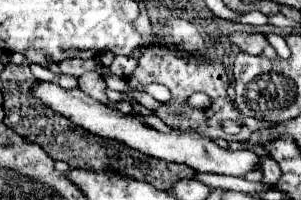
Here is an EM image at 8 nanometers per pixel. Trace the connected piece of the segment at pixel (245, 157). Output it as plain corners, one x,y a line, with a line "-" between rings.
40,82
38,86
34,86
32,90
34,96
38,96
46,106
50,106
52,110
60,112
66,118
72,118
74,124
82,126
84,130
104,136
104,138
114,138
120,142
126,142
128,146
132,146
134,150
140,150
148,156
154,158
162,158
168,162
182,162
188,164
194,170
200,172
216,172
216,174
230,174
230,176
246,176
250,170
254,170
260,164
260,156
254,154
252,150
224,150
220,148
216,142
208,140
208,138
194,138
188,134
160,134
158,130
142,124
140,120
122,114
106,104
100,104
98,100
86,96
82,90
74,88
74,90
64,90
58,84
52,82

